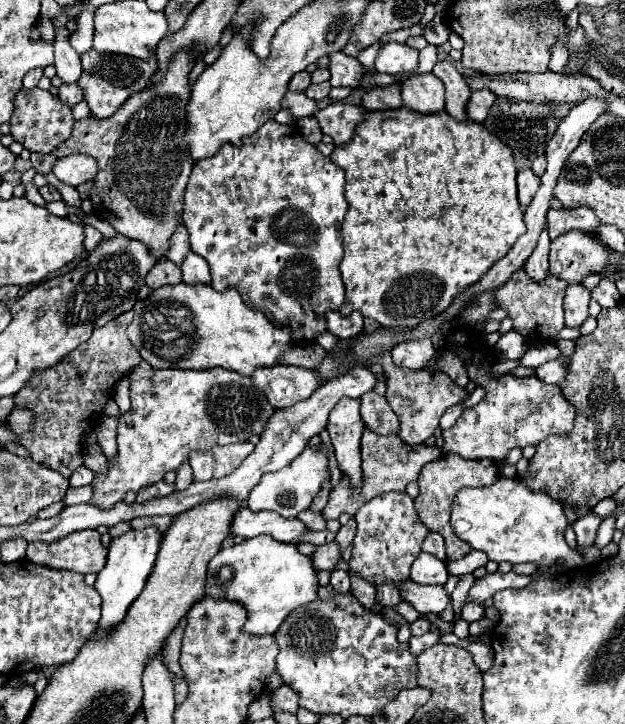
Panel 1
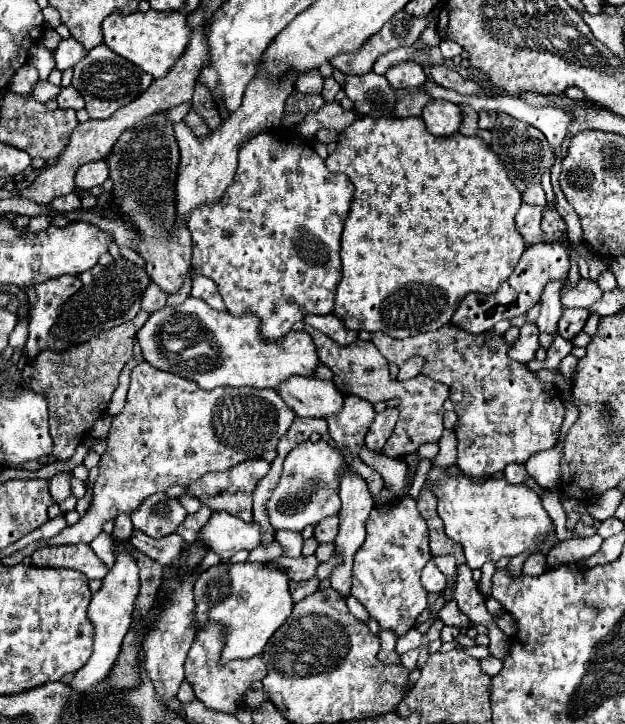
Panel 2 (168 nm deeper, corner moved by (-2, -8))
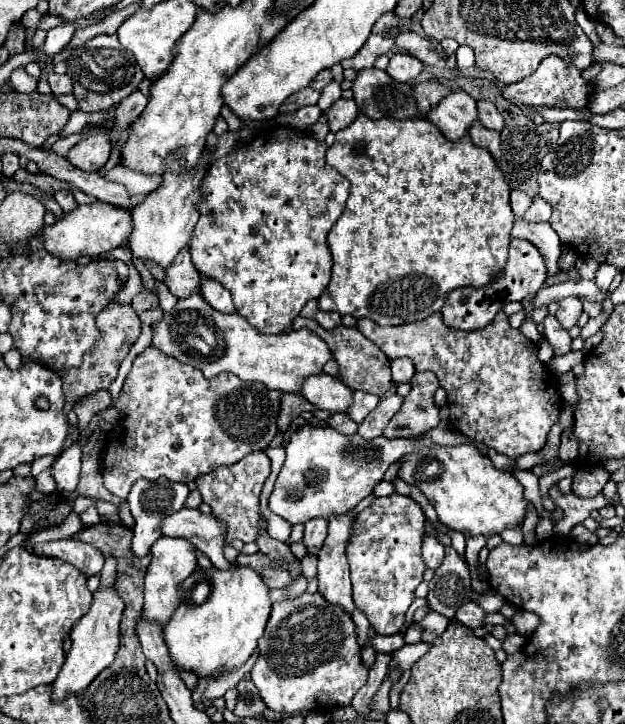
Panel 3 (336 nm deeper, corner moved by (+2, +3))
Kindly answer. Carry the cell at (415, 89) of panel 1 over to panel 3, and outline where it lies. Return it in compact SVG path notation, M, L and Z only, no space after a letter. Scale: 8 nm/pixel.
M455 91L447 95L429 115L427 119L439 127L439 131L451 139L459 141L469 133L469 125L477 119L477 103L465 91Z

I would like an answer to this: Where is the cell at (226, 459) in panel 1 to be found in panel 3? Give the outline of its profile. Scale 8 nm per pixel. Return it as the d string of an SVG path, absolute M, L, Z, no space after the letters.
M263 451L245 455L239 463L233 465L221 465L221 469L213 473L205 473L195 479L197 489L203 497L203 503L211 505L213 515L221 519L221 523L227 529L227 543L233 539L241 539L243 543L255 541L261 525L267 525L265 517L259 511L259 493L263 489L265 479L271 473L271 461Z

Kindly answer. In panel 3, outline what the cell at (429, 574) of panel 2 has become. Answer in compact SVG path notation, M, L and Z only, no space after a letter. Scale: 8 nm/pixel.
M425 535L423 539L423 559L425 559L425 565L431 567L431 569L437 569L441 565L445 557L445 547L443 543L433 537L433 535Z

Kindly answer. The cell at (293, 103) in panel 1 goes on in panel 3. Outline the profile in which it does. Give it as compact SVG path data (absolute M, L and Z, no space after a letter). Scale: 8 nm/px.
M339 99L333 103L333 107L329 111L325 111L325 115L329 117L329 127L333 133L337 133L339 129L345 129L347 125L351 125L355 121L357 113L357 105L353 99Z

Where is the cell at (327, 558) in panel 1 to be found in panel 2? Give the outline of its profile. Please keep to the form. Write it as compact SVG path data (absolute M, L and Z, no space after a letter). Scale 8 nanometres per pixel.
M301 556L301 558L277 558L273 564L279 564L281 568L289 570L289 576L291 580L309 580L315 572L317 572L317 566L319 566L319 560L317 556Z

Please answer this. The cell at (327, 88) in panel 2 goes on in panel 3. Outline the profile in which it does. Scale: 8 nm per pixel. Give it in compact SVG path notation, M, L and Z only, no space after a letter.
M331 81L331 83L323 89L323 93L321 93L319 101L317 101L317 107L319 107L321 111L325 111L325 109L329 109L339 97L341 97L341 85L339 85L337 81Z

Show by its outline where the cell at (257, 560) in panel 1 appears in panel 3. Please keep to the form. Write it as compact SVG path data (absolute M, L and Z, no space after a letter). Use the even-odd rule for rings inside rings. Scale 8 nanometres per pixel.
M233 567L229 571L207 569L193 571L181 583L181 603L169 623L163 627L163 637L169 647L169 657L177 671L191 671L197 677L213 677L219 671L239 669L255 651L259 637L265 631L265 623L271 613L269 587L261 575L249 567ZM199 579L211 587L211 595L205 603L195 603L193 589Z

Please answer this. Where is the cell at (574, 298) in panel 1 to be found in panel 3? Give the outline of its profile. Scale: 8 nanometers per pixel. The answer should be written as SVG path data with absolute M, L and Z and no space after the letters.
M567 297L567 299L561 299L561 301L557 303L557 313L555 313L555 317L559 319L559 323L561 323L563 329L571 329L573 325L577 325L581 313L583 313L581 301L575 299L575 297Z

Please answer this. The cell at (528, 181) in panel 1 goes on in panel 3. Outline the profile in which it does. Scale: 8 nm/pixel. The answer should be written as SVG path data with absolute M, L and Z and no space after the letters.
M515 219L515 225L511 229L511 237L525 239L533 243L541 255L545 257L545 267L547 267L547 277L553 277L559 273L559 253L561 253L561 241L557 233L547 223L527 223L523 219Z

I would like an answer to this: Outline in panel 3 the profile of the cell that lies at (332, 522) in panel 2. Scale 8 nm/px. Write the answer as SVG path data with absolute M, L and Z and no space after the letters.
M313 519L313 521L305 523L303 543L307 547L307 553L317 555L325 537L327 537L327 519Z

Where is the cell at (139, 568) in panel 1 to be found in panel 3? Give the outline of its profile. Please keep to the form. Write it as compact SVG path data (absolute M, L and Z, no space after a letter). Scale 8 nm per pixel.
M113 587L111 589L97 589L93 593L93 605L91 605L89 613L85 613L75 623L75 627L71 631L73 645L65 657L61 673L51 683L51 699L53 701L65 701L67 697L77 695L79 691L87 689L91 685L91 681L113 663L117 647L119 647L119 621L121 621L123 607L125 605Z

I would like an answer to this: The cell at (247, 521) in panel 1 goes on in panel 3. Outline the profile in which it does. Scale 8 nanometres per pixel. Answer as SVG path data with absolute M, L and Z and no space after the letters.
M183 507L161 521L161 533L167 537L185 537L199 551L203 551L217 569L229 567L223 557L225 527L213 515L203 515L199 509Z

